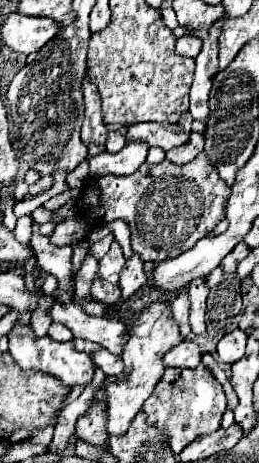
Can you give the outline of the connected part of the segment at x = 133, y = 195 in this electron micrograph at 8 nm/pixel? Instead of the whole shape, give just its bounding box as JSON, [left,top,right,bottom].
[77,152,227,264]

